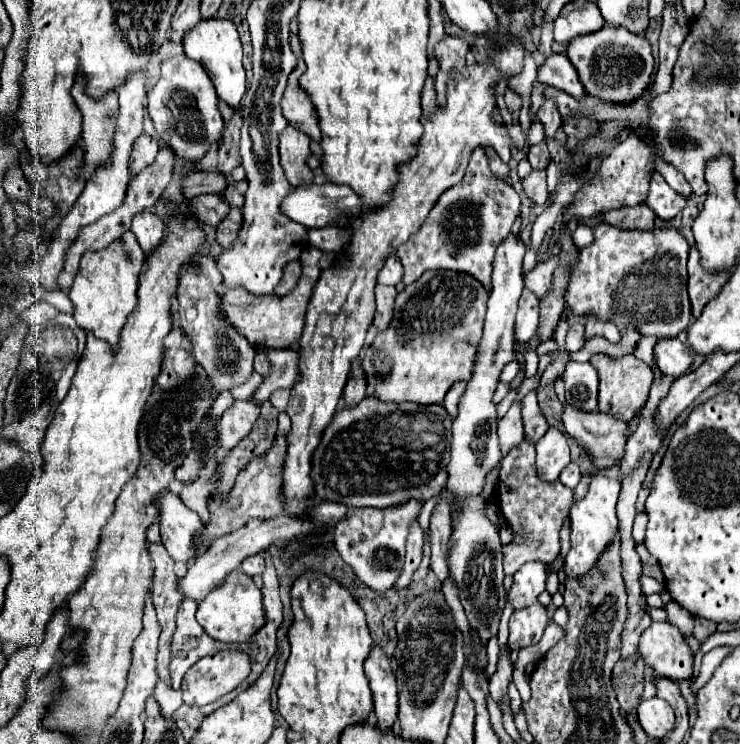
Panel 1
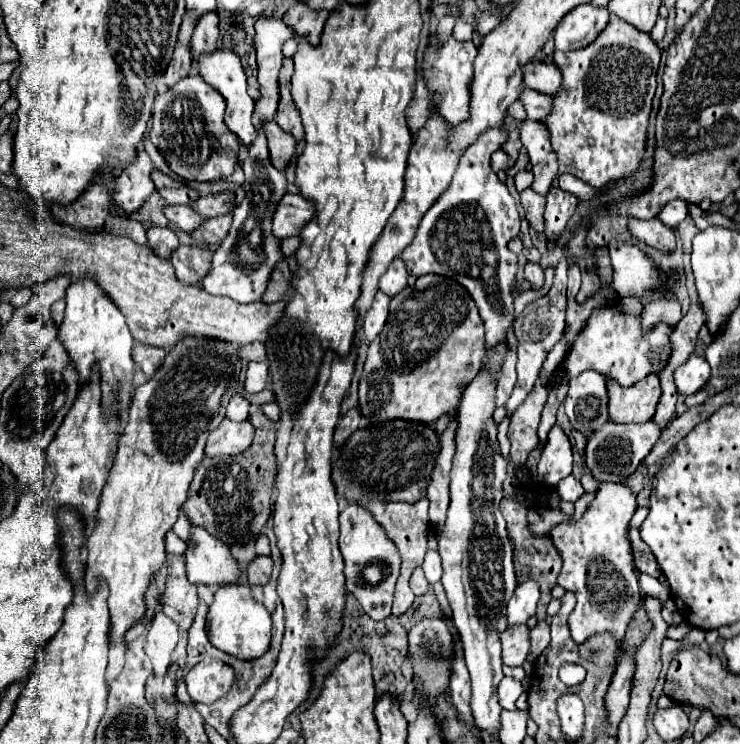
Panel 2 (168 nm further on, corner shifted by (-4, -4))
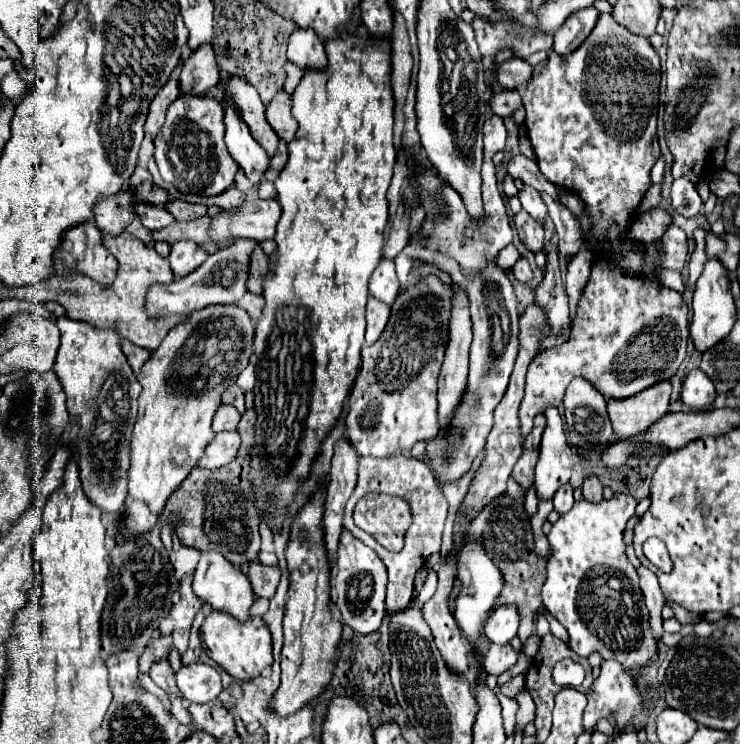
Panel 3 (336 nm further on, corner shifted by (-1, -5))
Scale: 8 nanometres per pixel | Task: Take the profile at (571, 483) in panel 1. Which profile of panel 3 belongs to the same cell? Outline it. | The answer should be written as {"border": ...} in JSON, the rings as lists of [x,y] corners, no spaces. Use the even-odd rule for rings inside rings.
{"border":[[[567,483],[567,485],[563,485],[557,493],[555,493],[555,497],[553,497],[553,505],[555,505],[555,511],[557,513],[567,513],[571,507],[573,507],[573,487]]]}

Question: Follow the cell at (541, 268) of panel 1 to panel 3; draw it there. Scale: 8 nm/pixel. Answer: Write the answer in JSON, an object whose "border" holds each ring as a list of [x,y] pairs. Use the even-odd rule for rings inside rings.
{"border":[[[523,257],[511,267],[511,273],[513,273],[515,279],[521,281],[521,283],[529,283],[529,281],[533,279],[533,273],[531,273],[531,267],[529,267],[529,261],[523,259]]]}

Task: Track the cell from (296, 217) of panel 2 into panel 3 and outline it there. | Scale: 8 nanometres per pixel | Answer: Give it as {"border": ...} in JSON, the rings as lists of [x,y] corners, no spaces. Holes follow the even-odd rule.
{"border":[[[245,199],[239,207],[219,211],[213,217],[209,241],[215,245],[225,245],[233,239],[273,239],[279,215],[281,205],[277,199]]]}

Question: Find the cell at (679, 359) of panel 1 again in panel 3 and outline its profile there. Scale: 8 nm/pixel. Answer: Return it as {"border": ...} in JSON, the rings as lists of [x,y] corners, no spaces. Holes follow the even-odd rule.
{"border":[[[693,369],[687,379],[683,381],[683,389],[681,389],[681,401],[691,407],[691,409],[705,409],[715,401],[717,393],[715,387],[711,383],[711,379],[701,373],[699,369]]]}

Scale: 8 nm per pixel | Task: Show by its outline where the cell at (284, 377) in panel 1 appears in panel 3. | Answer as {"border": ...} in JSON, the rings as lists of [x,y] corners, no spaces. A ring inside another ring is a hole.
{"border":[[[223,405],[217,409],[215,417],[213,417],[213,431],[235,431],[237,429],[237,421],[241,419],[239,411],[231,405]]]}

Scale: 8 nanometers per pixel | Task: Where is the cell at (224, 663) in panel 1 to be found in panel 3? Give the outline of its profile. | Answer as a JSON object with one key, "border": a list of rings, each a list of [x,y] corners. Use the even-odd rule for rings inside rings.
{"border":[[[201,661],[181,667],[175,673],[175,683],[189,703],[209,703],[221,693],[221,675]]]}

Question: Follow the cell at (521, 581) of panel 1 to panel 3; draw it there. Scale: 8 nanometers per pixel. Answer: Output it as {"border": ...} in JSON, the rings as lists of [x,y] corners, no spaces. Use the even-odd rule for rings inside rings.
{"border":[[[513,605],[499,607],[491,613],[491,617],[485,623],[485,637],[491,643],[505,645],[505,643],[511,643],[511,639],[517,635],[517,627],[519,627],[517,609]]]}

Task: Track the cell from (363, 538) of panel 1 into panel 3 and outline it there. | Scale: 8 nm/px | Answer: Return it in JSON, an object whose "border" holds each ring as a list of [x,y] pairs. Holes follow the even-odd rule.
{"border":[[[343,531],[339,541],[339,559],[333,589],[335,605],[341,611],[341,621],[349,631],[369,635],[381,627],[381,621],[385,617],[385,577],[385,565],[381,565],[381,559],[361,541],[349,537],[349,533]]]}

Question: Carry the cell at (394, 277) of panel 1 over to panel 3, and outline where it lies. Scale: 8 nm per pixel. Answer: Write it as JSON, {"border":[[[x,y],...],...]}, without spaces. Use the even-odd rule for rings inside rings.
{"border":[[[383,259],[377,265],[377,269],[373,271],[371,281],[369,281],[369,291],[375,299],[379,299],[387,305],[393,305],[395,297],[399,295],[399,281],[397,281],[395,265],[391,259]]]}

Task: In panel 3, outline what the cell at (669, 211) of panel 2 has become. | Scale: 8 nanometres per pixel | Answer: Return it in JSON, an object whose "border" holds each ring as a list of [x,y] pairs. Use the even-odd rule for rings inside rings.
{"border":[[[679,177],[673,181],[673,187],[671,187],[671,205],[683,217],[695,217],[703,201],[695,191],[695,185],[687,177]]]}

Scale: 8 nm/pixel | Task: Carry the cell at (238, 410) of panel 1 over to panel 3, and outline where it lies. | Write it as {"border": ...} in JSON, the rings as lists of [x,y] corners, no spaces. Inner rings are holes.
{"border":[[[217,433],[213,437],[213,441],[205,447],[205,455],[199,459],[201,465],[197,465],[199,469],[219,469],[225,467],[227,463],[233,461],[233,457],[237,457],[237,449],[239,449],[241,439],[237,437],[237,433]]]}

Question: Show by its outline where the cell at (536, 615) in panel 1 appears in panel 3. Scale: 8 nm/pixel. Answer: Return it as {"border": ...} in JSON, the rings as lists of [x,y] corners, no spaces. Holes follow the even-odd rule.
{"border":[[[489,645],[483,657],[483,667],[487,675],[501,675],[511,665],[515,665],[515,661],[517,661],[517,653],[513,651],[511,645]]]}

